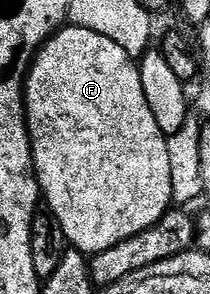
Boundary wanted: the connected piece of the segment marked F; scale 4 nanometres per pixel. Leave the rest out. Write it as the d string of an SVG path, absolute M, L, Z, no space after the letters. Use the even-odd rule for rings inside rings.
M65 26L52 35L37 52L36 59L28 69L24 82L24 115L28 117L28 137L32 143L32 161L36 167L36 180L40 183L40 195L43 203L48 204L50 210L54 210L54 218L58 218L62 225L62 234L75 251L95 254L110 250L110 246L118 246L118 242L126 242L126 238L134 238L134 234L142 234L142 230L153 228L173 207L168 137L154 119L150 102L146 102L139 63L130 54L126 54L126 50L118 46L118 42L110 42L106 34L94 34L94 30Z

